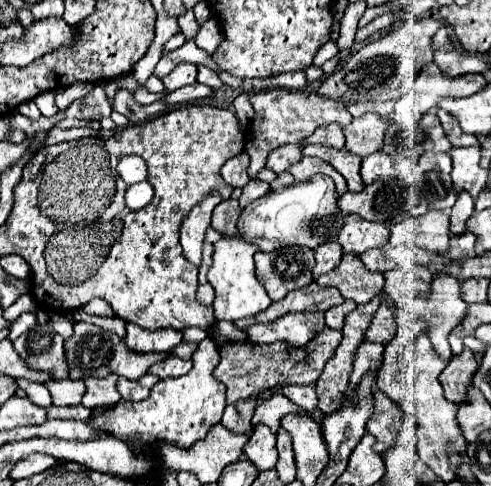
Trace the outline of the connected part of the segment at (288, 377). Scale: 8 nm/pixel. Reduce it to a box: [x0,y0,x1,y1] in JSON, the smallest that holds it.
[215,328,341,404]

